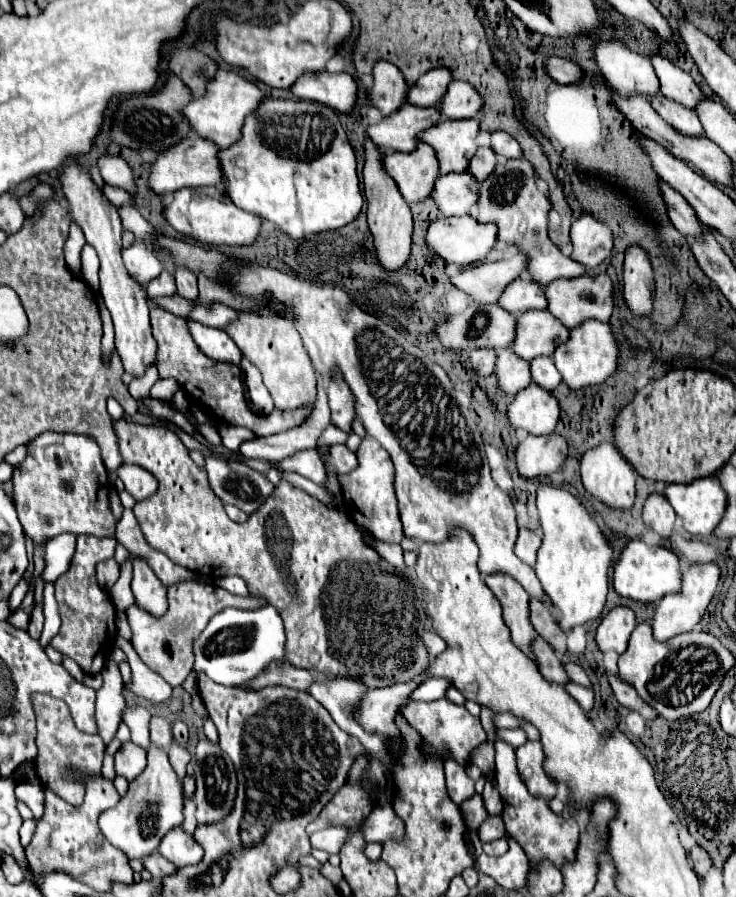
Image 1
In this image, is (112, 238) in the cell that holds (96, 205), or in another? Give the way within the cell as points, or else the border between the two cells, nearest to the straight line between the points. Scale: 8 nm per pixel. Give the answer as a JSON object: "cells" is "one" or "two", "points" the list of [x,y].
{"cells":"one","points":[[105,223]]}

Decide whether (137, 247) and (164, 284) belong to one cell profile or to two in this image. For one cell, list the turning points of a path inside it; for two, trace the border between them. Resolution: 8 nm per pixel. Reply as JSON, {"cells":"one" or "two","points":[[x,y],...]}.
{"cells":"two","points":[[144,288],[147,287],[147,285],[151,283],[152,280],[155,280],[161,274],[163,269]]}

